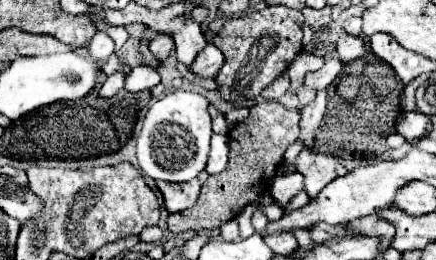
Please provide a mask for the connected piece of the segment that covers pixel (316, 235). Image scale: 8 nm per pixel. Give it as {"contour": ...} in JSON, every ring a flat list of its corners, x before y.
{"contour":[[316,223,316,225,308,227,308,231,310,231,310,237,314,243,324,243,324,241,332,239,334,235,346,235,346,227,342,227,342,225,330,227,326,223]]}

